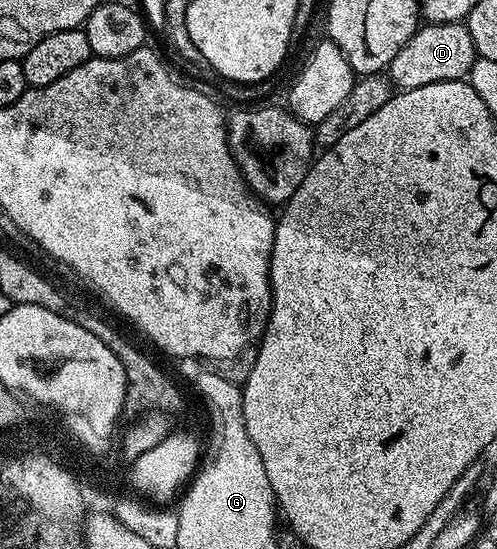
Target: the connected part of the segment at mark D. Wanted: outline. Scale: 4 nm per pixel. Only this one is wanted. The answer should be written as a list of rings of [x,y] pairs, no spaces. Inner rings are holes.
[[[457,21],[440,25],[423,23],[415,30],[409,43],[405,43],[405,47],[393,55],[389,77],[400,90],[416,89],[442,81],[461,81],[470,74],[476,56],[473,35],[469,35],[466,24]]]

